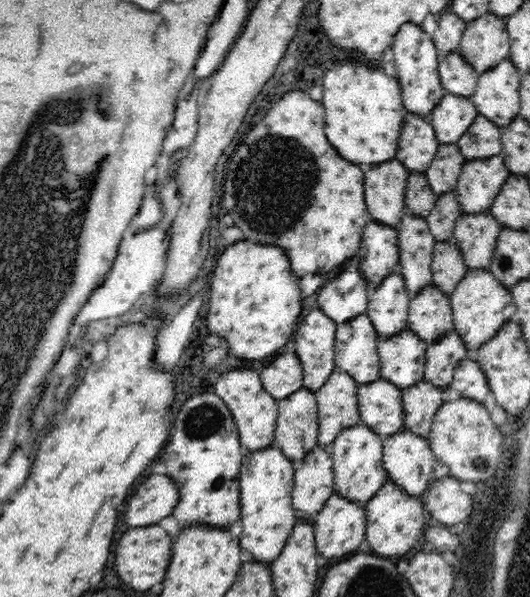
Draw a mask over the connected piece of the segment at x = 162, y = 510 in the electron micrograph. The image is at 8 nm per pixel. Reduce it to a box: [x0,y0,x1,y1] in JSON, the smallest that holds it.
[124,474,179,528]

